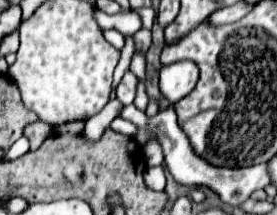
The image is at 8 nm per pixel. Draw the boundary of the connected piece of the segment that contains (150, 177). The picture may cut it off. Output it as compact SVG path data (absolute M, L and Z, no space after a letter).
M148 167L144 171L144 183L150 191L164 191L164 187L166 187L164 169L162 167Z

